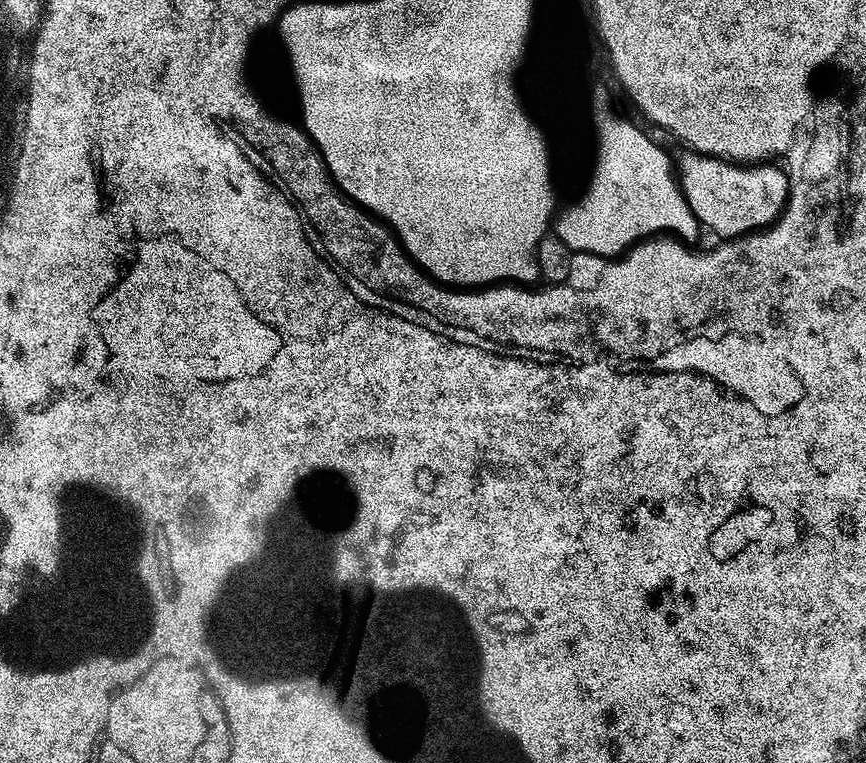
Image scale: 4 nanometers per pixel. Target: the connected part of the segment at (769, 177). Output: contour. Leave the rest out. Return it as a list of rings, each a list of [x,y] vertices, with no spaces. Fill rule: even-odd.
[[[700,150],[683,151],[679,159],[683,169],[692,168],[692,172],[684,174],[688,205],[705,229],[717,232],[720,238],[740,238],[773,223],[783,212],[785,201],[782,192],[780,196],[780,172],[775,163],[732,162],[729,168],[720,168],[720,172],[704,172],[704,155]],[[684,160],[696,160],[696,164],[684,164]]]

